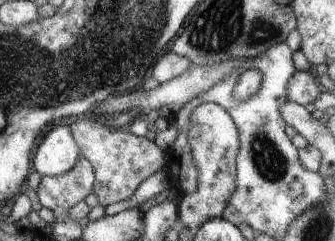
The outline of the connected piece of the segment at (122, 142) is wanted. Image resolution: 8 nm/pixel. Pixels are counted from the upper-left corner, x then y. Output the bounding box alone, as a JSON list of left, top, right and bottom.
[67,116,167,207]

